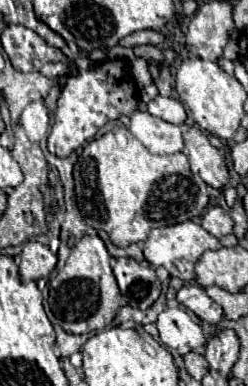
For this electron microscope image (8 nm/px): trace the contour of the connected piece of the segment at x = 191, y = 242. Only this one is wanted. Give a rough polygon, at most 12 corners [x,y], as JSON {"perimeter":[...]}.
{"perimeter":[[192,220],[154,228],[144,258],[184,282],[220,242]]}

